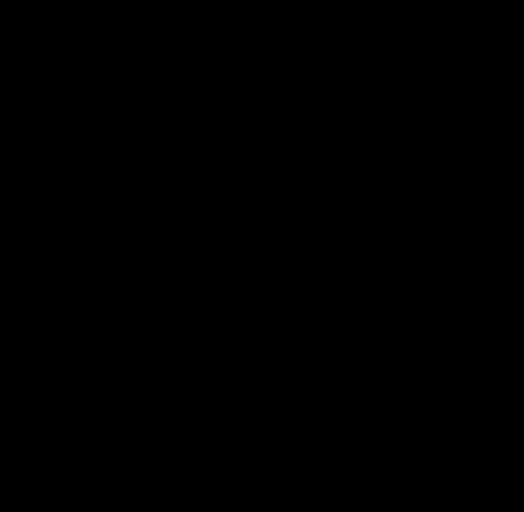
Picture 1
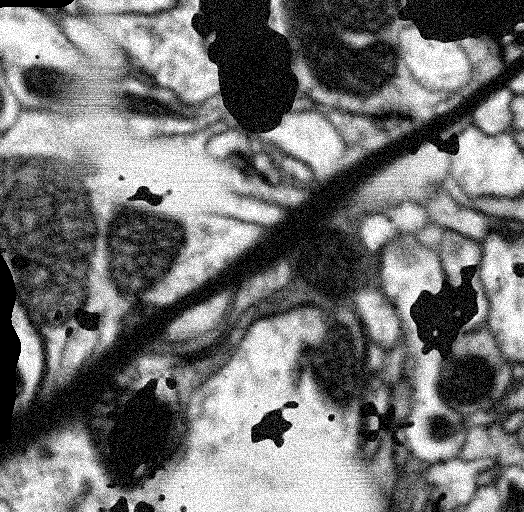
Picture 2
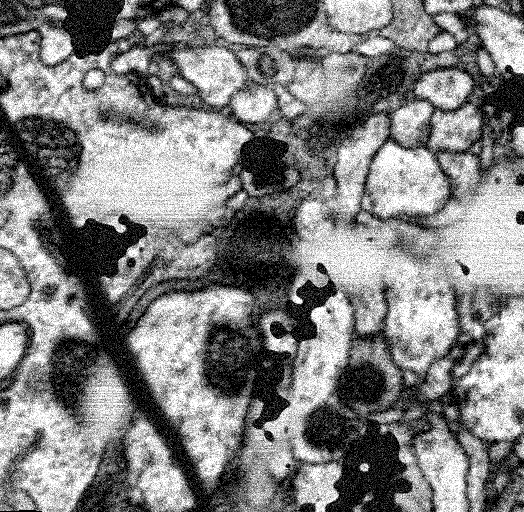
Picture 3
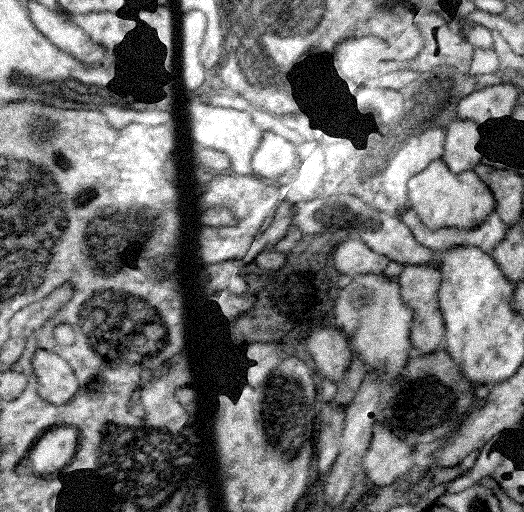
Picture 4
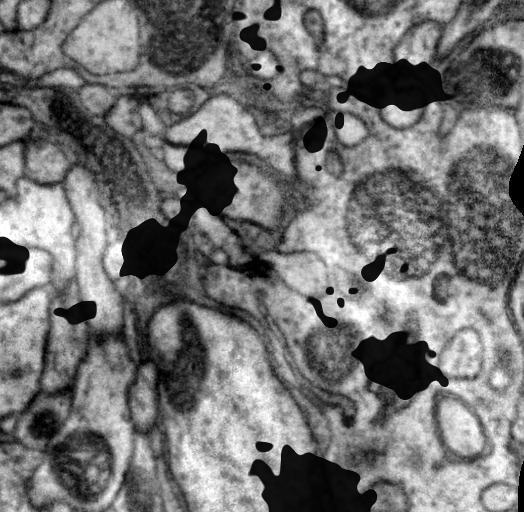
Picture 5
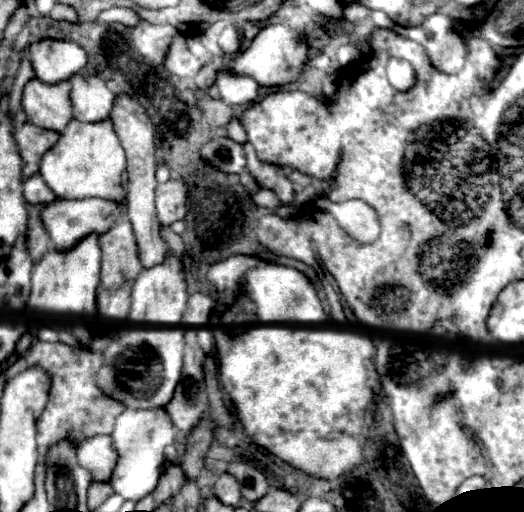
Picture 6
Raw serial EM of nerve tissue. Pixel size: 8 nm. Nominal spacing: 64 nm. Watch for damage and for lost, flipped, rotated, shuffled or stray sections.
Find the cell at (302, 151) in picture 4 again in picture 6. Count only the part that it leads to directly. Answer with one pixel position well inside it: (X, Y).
(179, 61)

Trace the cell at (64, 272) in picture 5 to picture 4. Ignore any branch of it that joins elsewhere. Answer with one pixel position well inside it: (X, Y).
(441, 200)

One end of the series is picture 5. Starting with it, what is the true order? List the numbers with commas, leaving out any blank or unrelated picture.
5, 6, 3, 2, 4

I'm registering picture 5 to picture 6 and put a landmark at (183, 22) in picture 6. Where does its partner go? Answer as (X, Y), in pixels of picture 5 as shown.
(132, 85)

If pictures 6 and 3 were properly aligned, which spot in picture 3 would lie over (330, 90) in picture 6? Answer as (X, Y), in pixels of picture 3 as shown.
(159, 107)

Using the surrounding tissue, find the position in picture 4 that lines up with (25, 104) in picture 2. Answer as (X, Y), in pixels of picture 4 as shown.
(0, 105)

